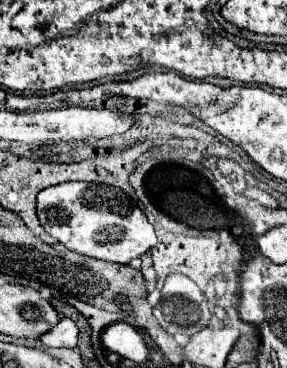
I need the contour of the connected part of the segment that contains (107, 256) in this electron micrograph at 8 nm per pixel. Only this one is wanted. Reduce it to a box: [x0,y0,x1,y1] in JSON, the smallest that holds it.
[37,183,155,263]

